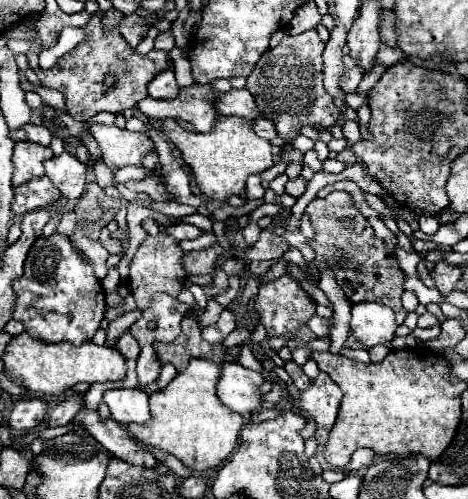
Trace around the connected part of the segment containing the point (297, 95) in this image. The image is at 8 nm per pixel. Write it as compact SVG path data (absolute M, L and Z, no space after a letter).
M306 30L298 36L286 36L276 48L262 54L260 62L248 76L246 88L252 92L256 104L264 118L270 118L276 124L278 134L290 142L298 136L300 128L304 126L334 126L336 124L336 106L332 96L322 86L322 72L320 72L320 56L324 50L324 42L320 40L318 32Z

